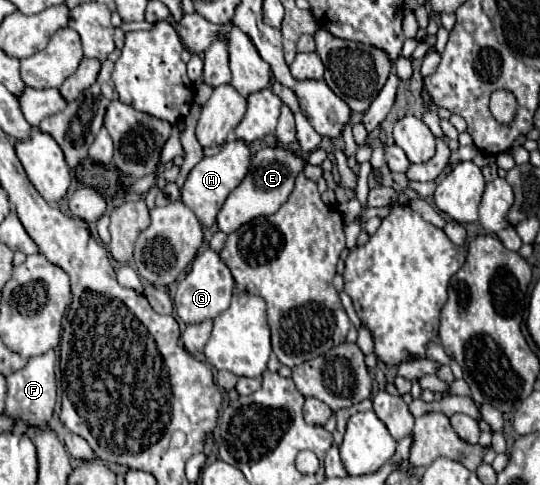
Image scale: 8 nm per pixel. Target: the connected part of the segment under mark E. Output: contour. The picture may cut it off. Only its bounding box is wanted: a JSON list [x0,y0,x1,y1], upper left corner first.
[217,147,305,233]

